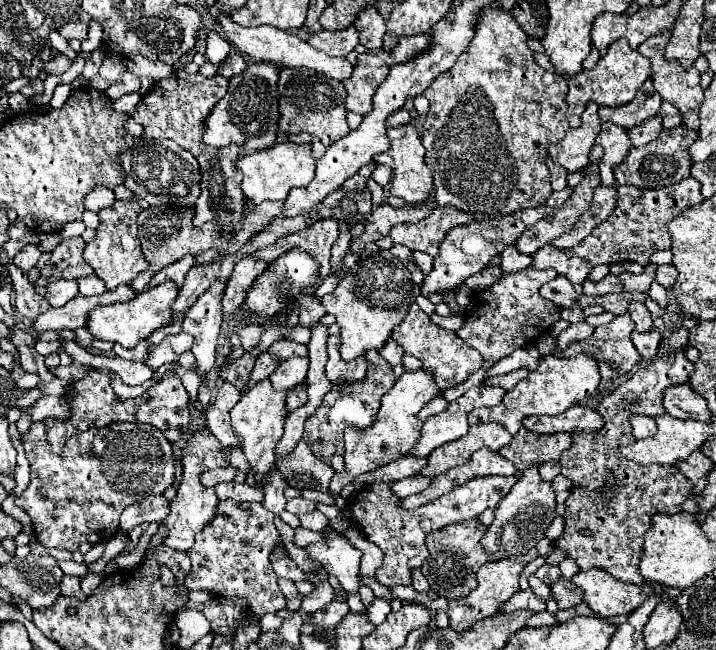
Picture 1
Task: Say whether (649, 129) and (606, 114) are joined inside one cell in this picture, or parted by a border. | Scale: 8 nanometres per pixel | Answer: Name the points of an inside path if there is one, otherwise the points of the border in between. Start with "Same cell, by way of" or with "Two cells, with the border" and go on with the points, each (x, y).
Two cells, with the border (627, 129), (636, 127), (637, 125), (640, 125), (642, 122), (644, 122), (644, 120), (647, 120), (648, 118), (653, 118), (654, 116), (658, 115)

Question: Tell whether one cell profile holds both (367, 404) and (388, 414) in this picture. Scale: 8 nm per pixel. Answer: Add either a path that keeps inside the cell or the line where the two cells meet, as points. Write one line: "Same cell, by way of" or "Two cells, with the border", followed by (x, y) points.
Two cells, with the border (343, 455), (345, 454), (345, 429), (348, 426), (358, 428), (371, 426), (380, 409), (381, 397), (392, 389), (397, 380)

